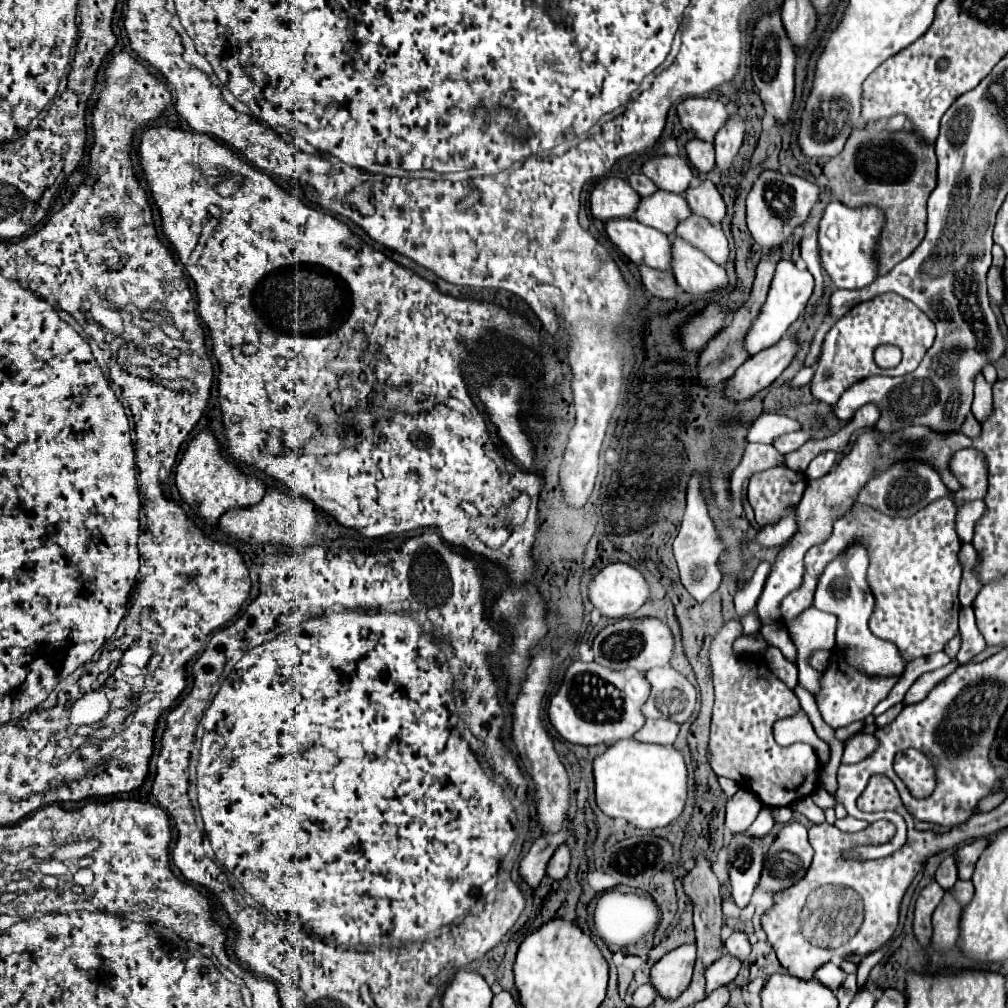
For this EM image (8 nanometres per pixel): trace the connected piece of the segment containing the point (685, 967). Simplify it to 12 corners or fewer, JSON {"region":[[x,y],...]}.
{"region":[[684,944],[652,966],[658,996],[676,1000],[692,980],[696,946]]}

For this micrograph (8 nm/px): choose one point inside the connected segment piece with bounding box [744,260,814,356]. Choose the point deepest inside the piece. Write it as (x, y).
(791, 289)

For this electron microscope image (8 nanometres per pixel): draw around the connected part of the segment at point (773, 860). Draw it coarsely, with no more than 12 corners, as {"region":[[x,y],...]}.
{"region":[[786,824],[764,856],[762,890],[796,884],[812,862],[806,828]]}

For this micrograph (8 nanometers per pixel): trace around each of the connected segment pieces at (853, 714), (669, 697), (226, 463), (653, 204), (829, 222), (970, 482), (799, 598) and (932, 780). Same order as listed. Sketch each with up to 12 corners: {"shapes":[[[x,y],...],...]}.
{"shapes":[[[834,652],[818,710],[842,728],[872,714],[894,678],[870,678]],[[674,668],[646,672],[652,686],[642,714],[682,724],[694,686]],[[210,430],[186,448],[176,486],[216,526],[262,500],[264,484],[222,456]],[[656,190],[634,214],[640,224],[672,234],[690,216],[682,194]],[[830,202],[818,228],[834,288],[876,278],[884,216]],[[968,448],[950,458],[960,500],[984,498],[988,464]],[[956,504],[910,518],[856,508],[806,552],[780,624],[824,568],[868,550],[868,628],[904,662],[958,632]],[[914,748],[896,754],[894,770],[914,798],[936,788],[936,768]]]}

